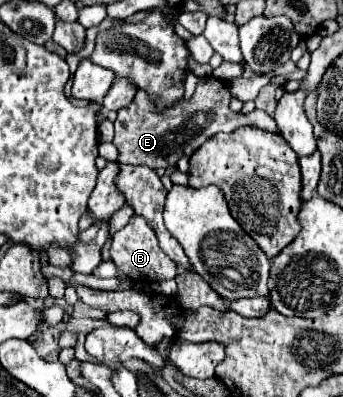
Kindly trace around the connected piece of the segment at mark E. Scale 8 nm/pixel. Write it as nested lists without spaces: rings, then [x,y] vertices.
[[[203,77],[197,83],[195,95],[191,101],[179,101],[175,107],[169,107],[163,113],[157,113],[155,107],[151,107],[151,101],[143,91],[135,95],[129,107],[117,113],[115,121],[115,139],[113,145],[119,149],[119,163],[131,163],[131,165],[145,165],[151,169],[169,169],[175,167],[181,157],[191,157],[209,137],[213,137],[219,131],[231,133],[243,125],[253,125],[259,129],[265,129],[269,133],[279,133],[275,119],[269,117],[265,111],[255,109],[253,113],[239,115],[229,109],[231,93],[225,87],[223,81],[213,77]]]

